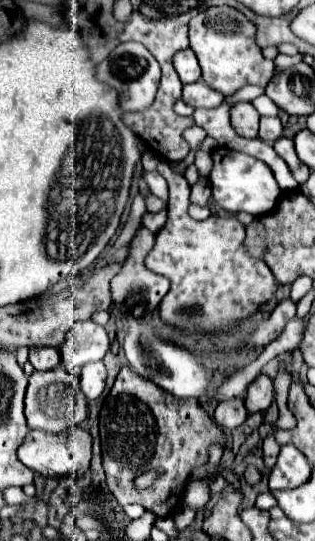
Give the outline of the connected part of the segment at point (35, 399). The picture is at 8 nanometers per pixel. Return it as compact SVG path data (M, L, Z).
M58 366L48 372L32 372L26 388L26 420L30 428L38 428L50 434L58 434L72 426L78 426L86 420L88 408L86 398L80 390L80 378L68 374L64 366Z

